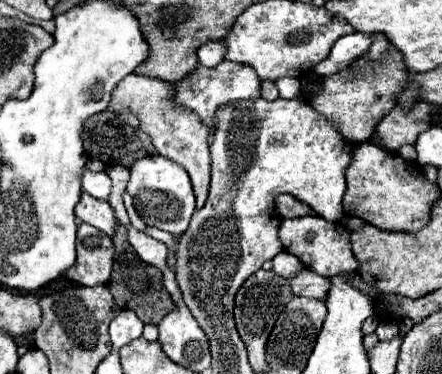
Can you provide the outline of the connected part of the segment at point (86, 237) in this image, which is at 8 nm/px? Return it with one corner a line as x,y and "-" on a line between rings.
81,224
77,232
77,260
67,270
67,278
83,286
107,284
113,270
113,242
107,234
89,224

